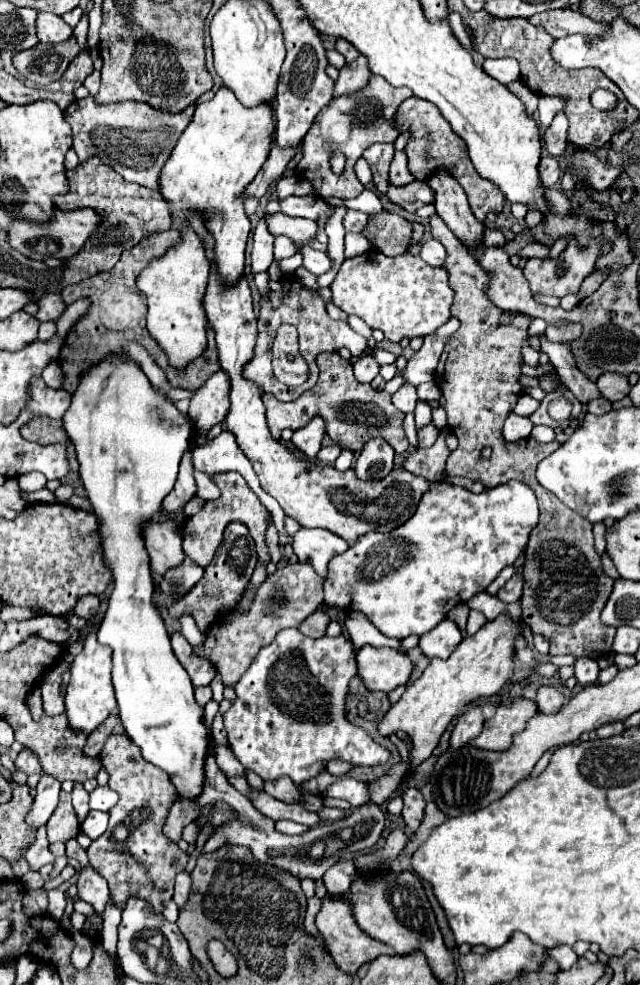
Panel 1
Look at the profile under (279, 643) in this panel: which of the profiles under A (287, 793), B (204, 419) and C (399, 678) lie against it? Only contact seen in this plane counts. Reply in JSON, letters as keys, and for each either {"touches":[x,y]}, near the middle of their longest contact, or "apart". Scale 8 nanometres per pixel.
{"A":{"touches":[281,777]},"B":"apart","C":{"touches":[355,662]}}

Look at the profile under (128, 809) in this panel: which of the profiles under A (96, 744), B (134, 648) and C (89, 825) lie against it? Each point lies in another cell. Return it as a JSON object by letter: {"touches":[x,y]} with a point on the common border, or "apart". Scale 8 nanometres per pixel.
{"A":{"touches":[104,744]},"B":{"touches":[152,763]},"C":{"touches":[104,830]}}

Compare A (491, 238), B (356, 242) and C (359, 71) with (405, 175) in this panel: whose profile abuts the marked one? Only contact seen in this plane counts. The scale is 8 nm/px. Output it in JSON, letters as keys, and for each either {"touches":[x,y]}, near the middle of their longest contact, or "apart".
{"A":"apart","B":"apart","C":"apart"}

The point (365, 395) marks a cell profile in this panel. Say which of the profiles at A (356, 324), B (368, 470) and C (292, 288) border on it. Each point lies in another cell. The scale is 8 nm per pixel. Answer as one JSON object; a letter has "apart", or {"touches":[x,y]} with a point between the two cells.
{"A":"apart","B":{"touches":[384,439]},"C":{"touches":[289,401]}}

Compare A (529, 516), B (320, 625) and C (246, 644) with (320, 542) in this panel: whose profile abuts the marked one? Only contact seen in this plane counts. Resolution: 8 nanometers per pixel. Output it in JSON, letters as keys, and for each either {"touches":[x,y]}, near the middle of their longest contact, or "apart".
{"A":{"touches":[333,557]},"B":"apart","C":{"touches":[311,568]}}

